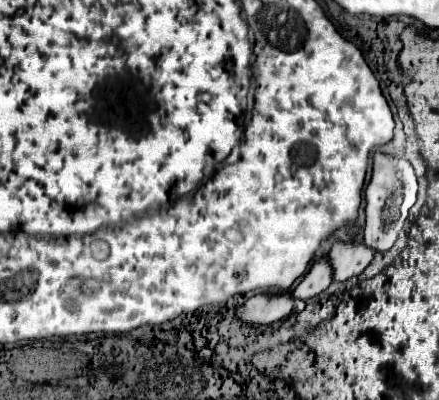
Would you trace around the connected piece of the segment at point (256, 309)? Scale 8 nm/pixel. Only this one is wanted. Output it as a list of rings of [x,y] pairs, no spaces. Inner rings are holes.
[[[290,293],[284,295],[256,295],[250,297],[242,307],[236,311],[236,319],[250,327],[272,325],[286,319],[292,311],[300,313],[306,303],[292,301]]]

